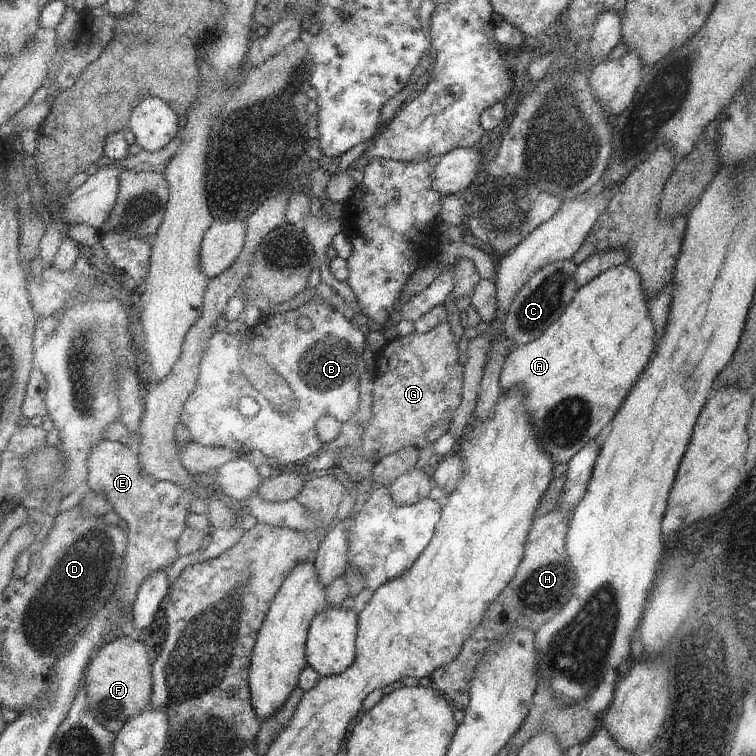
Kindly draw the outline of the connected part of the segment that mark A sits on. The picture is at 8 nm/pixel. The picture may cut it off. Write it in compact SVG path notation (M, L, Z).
M630 262L612 267L577 289L572 302L542 336L505 354L499 374L500 388L503 392L514 387L521 391L538 446L550 455L554 466L568 464L577 452L594 441L616 416L630 389L647 368L656 341L647 302L640 275Z

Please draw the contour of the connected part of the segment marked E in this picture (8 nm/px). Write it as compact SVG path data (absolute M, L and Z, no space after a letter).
M108 439L90 449L87 470L89 475L85 486L103 495L113 511L122 518L122 525L126 529L128 542L117 585L117 603L125 605L123 610L130 613L142 582L150 574L168 568L179 557L177 542L187 527L185 520L190 513L187 509L190 501L200 496L210 499L219 494L196 484L186 489L170 481L158 481L154 476L142 473L135 448Z

